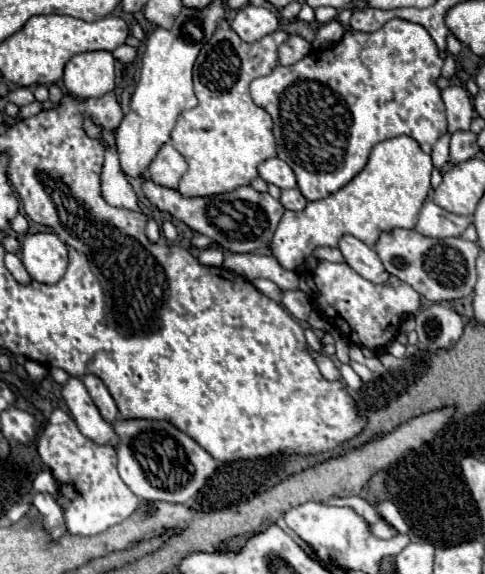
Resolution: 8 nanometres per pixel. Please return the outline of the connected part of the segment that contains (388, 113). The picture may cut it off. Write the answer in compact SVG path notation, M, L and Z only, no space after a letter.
M392 19L374 33L346 31L340 43L324 51L312 51L296 65L278 65L270 75L254 79L250 93L254 103L272 115L278 147L276 157L286 161L296 173L302 195L308 201L318 201L352 181L366 165L372 147L384 139L410 135L426 153L432 151L440 135L446 133L444 103L436 87L442 63L436 43L422 25Z

